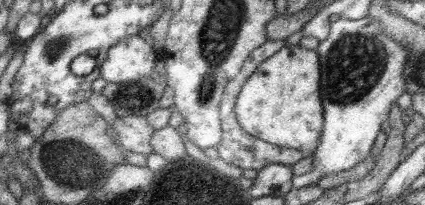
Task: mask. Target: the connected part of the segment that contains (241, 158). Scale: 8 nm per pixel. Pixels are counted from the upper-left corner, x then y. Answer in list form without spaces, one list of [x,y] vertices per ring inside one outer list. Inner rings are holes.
[[[269,40],[265,41],[265,43],[263,43],[260,47],[253,49],[253,52],[249,53],[249,56],[247,56],[245,62],[243,62],[241,70],[237,73],[236,77],[233,77],[224,88],[219,104],[222,139],[216,146],[216,149],[219,153],[219,158],[225,161],[225,163],[237,165],[237,167],[240,167],[242,170],[255,169],[258,171],[270,163],[292,166],[294,163],[297,163],[297,161],[304,158],[304,155],[299,151],[276,147],[275,145],[247,135],[247,133],[241,129],[241,126],[238,124],[234,114],[235,100],[240,91],[241,85],[247,82],[247,78],[253,74],[253,71],[255,71],[262,60],[267,59],[267,57],[271,57],[271,55],[275,54],[279,49],[283,48],[284,44],[285,40]]]

